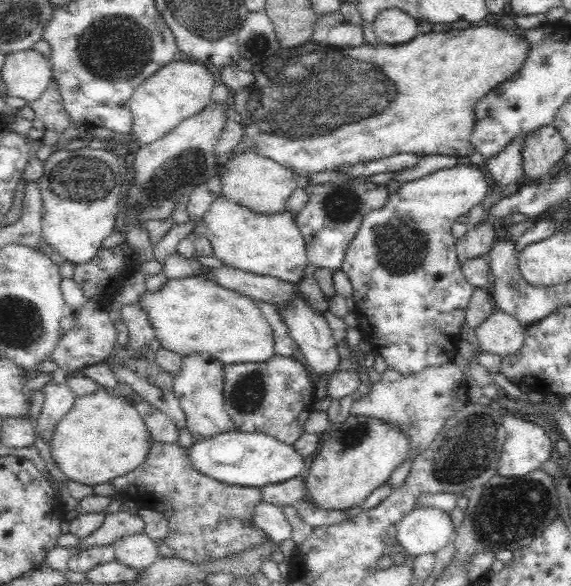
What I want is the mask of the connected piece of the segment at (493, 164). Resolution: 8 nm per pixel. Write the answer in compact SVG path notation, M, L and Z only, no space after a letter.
M524 133L524 135L516 137L512 143L508 143L494 157L485 160L486 169L492 175L492 181L494 181L494 185L498 185L498 189L502 190L508 187L522 177L521 147L527 135L528 133Z

